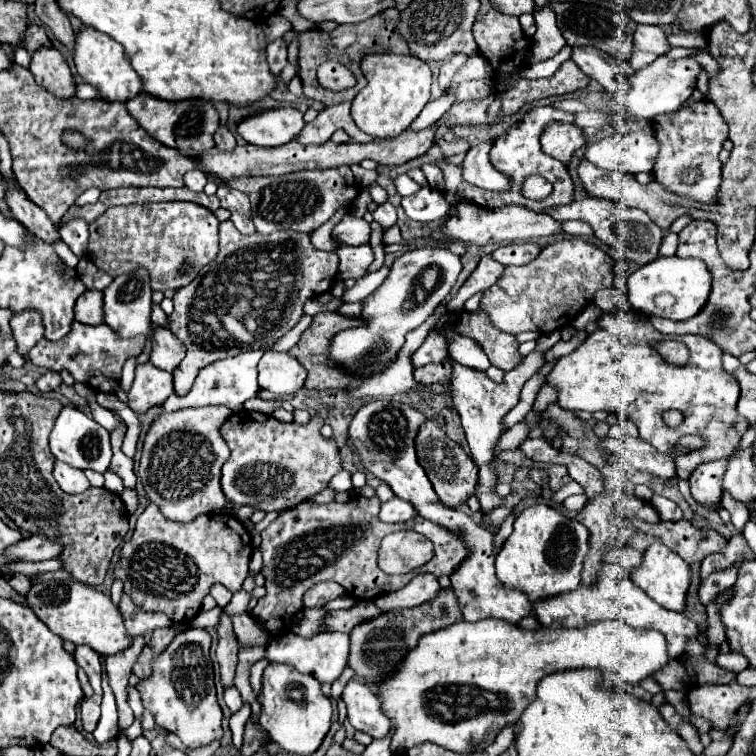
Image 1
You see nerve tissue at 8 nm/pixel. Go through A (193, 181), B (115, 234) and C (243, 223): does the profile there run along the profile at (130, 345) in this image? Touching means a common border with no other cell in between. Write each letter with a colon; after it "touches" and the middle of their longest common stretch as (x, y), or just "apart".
A: apart
B: apart
C: apart

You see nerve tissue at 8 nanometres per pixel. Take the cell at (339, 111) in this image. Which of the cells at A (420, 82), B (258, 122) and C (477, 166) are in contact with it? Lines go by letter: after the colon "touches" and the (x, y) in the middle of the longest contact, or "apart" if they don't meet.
A: touches (356, 125)
B: touches (300, 132)
C: apart

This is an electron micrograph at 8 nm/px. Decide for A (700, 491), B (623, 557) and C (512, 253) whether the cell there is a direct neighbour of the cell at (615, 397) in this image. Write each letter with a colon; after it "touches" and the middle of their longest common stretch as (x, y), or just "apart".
A: touches (705, 463)
B: apart
C: apart

